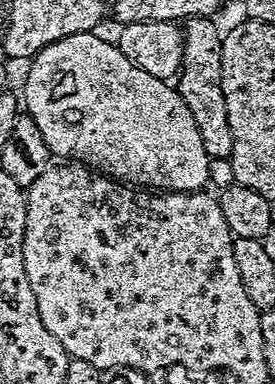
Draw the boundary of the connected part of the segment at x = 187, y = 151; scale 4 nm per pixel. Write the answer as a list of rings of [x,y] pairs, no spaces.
[[[93,32],[62,37],[40,50],[29,62],[24,107],[34,117],[51,154],[58,159],[81,163],[134,187],[172,193],[201,190],[209,182],[212,158],[206,154],[192,111],[188,111],[181,92],[175,86],[173,89],[173,84],[136,67],[113,40],[105,41],[98,36]]]

